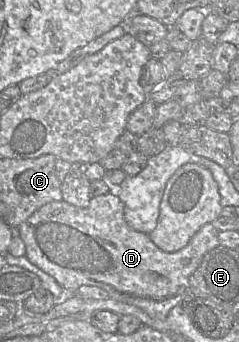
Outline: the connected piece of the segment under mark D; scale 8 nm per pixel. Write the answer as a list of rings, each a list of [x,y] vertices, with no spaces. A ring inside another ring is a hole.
[[[111,192],[108,194],[92,197],[88,208],[79,208],[73,206],[65,201],[53,201],[45,204],[37,211],[35,211],[25,222],[17,228],[19,237],[25,244],[26,254],[25,257],[35,266],[52,276],[57,283],[66,290],[77,291],[81,286],[96,286],[105,290],[109,297],[117,301],[136,306],[143,310],[153,319],[165,320],[173,307],[182,303],[187,298],[192,296],[189,287],[189,277],[201,264],[204,256],[219,246],[218,234],[219,231],[213,226],[212,223],[205,224],[189,241],[189,243],[181,250],[173,253],[166,253],[160,250],[145,233],[137,232],[129,227],[124,218],[124,205],[120,198]]]

